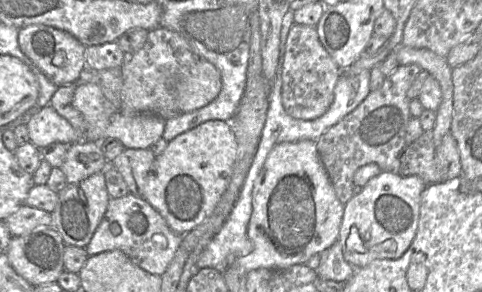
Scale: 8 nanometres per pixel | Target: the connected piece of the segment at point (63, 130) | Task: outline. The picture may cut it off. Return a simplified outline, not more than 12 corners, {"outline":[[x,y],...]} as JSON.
{"outline":[[50,105],[25,124],[30,142],[43,148],[85,141]]}

